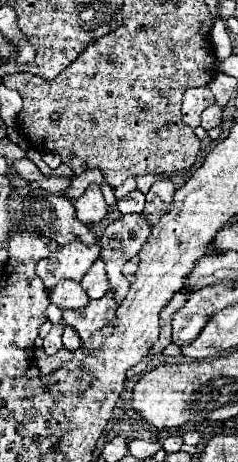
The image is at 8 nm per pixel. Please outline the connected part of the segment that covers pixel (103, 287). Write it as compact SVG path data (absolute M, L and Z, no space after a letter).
M97 259L93 267L85 273L85 277L81 279L81 287L87 291L89 299L101 299L109 291L109 281L105 275L103 259Z

